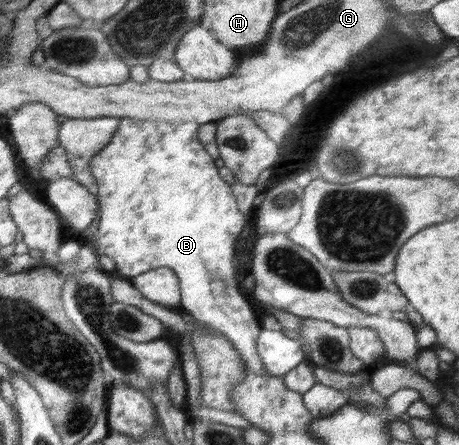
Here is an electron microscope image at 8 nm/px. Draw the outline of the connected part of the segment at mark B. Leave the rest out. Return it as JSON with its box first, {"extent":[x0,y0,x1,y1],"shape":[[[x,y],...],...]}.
{"extent":[90,117,276,379],"shape":[[[121,117],[119,121],[111,142],[90,159],[90,172],[98,184],[100,204],[97,235],[94,236],[98,256],[111,257],[116,263],[115,269],[126,279],[153,269],[172,269],[179,278],[179,307],[197,321],[220,330],[246,359],[252,373],[272,379],[276,375],[266,370],[256,348],[262,325],[248,302],[247,289],[236,280],[237,273],[232,266],[236,253],[234,241],[240,235],[246,218],[238,210],[231,184],[220,177],[220,170],[214,164],[215,158],[206,152],[199,141],[201,125],[196,120],[170,124],[156,118]]]}

